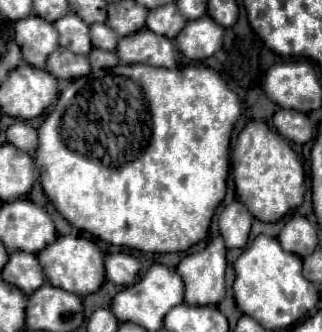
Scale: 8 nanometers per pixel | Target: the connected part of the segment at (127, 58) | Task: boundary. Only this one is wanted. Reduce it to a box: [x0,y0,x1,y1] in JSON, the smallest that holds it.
[115,29,177,69]

